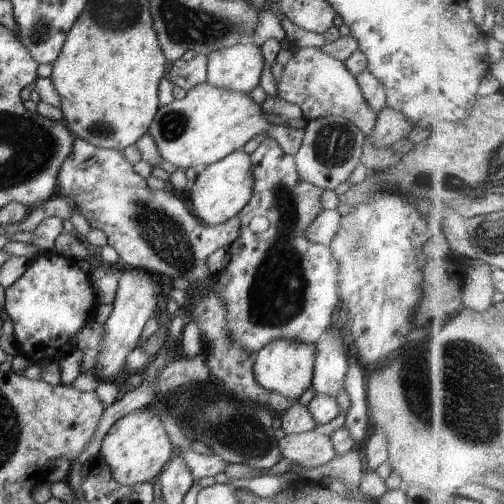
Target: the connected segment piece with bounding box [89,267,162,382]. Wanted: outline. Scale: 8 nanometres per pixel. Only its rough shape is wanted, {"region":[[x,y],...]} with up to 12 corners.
{"region":[[120,270],[102,326],[97,381],[112,382],[160,308],[147,270]]}

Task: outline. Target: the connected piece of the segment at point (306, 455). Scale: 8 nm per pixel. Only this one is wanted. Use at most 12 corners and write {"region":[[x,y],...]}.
{"region":[[312,431],[279,435],[282,458],[307,469],[335,456]]}

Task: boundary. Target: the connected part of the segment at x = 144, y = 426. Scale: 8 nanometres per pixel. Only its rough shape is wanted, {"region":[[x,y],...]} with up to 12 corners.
{"region":[[144,407],[111,424],[99,453],[115,482],[147,483],[174,449]]}

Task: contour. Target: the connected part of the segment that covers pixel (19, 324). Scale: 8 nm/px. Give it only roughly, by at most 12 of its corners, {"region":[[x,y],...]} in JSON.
{"region":[[38,253],[4,288],[17,353],[58,360],[97,306],[89,272]]}

